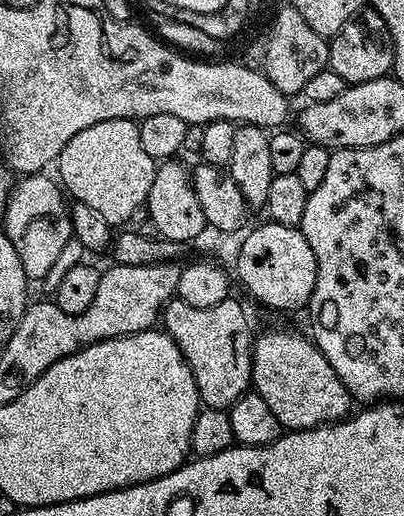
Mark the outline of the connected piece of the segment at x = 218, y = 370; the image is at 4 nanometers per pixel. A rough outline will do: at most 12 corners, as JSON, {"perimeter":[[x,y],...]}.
{"perimeter":[[176,297],[164,330],[202,404],[233,406],[253,382],[245,311],[230,297],[195,309]]}

